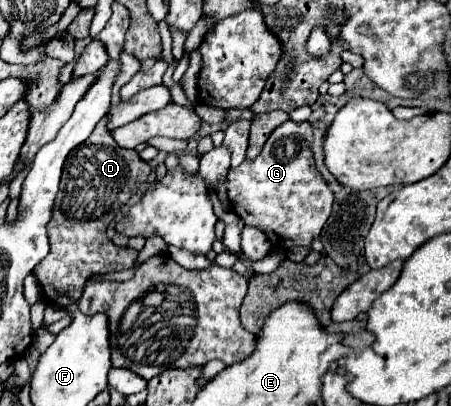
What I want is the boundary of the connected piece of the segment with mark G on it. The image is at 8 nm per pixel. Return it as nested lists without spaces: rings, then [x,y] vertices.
[[[286,120],[270,134],[256,160],[244,160],[228,172],[226,190],[232,210],[246,226],[262,230],[276,250],[290,250],[292,246],[310,248],[320,238],[332,212],[334,194],[316,170],[312,142],[314,128],[310,122]]]

